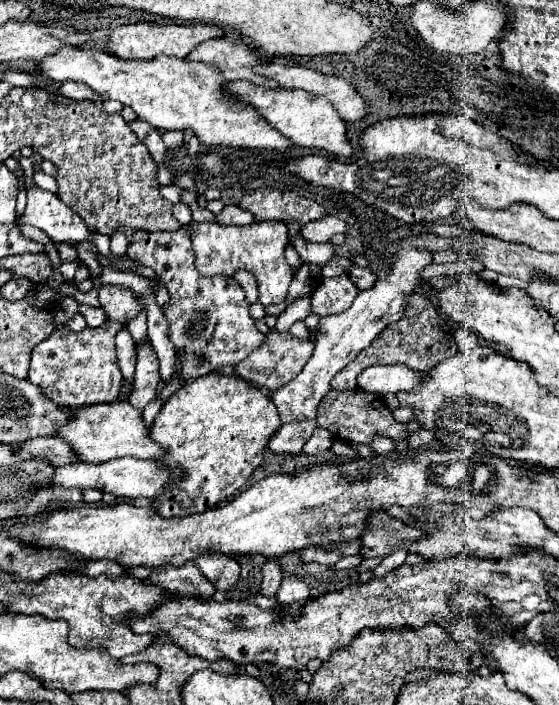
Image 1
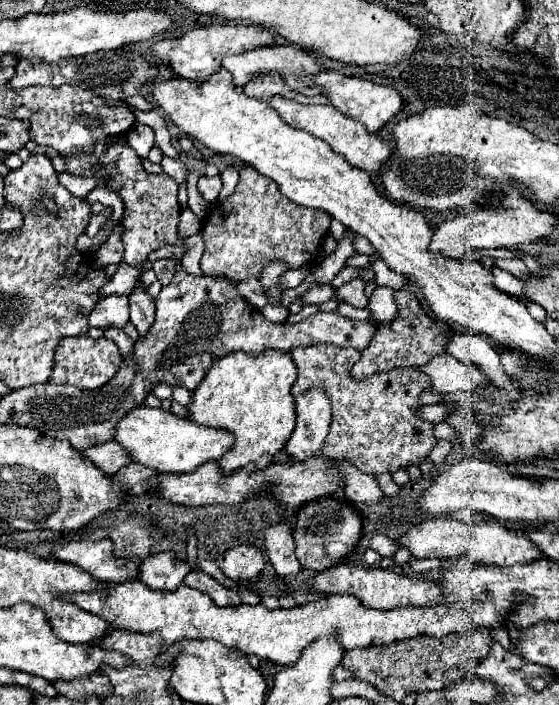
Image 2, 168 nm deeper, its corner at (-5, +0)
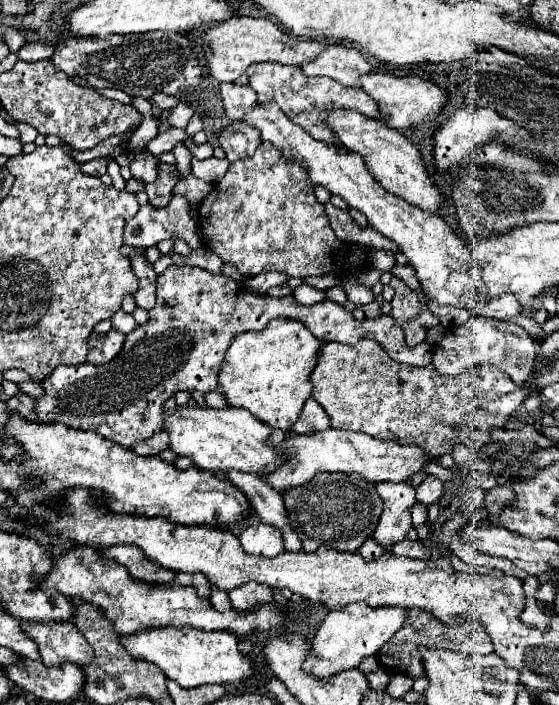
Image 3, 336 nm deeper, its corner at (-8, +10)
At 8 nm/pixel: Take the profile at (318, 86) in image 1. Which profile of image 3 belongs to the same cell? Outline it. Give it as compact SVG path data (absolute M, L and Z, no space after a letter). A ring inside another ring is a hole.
M370 72L370 74L360 76L360 88L376 102L376 106L380 110L380 122L384 122L386 126L390 126L394 130L404 130L404 128L410 128L424 120L434 118L446 102L444 90L440 90L436 84L416 78L416 76L398 78L398 76L386 74L386 72Z

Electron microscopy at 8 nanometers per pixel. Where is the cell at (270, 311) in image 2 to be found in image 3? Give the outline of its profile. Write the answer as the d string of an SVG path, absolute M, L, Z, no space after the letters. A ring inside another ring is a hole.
M308 284L298 286L298 288L292 292L292 296L294 296L294 300L296 300L298 304L314 304L314 302L324 300L324 292L322 292L322 290L316 290L316 288L308 286Z

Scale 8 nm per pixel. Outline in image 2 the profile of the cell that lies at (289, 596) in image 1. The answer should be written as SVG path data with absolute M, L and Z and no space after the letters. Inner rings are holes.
M285 522L271 524L265 532L265 550L269 562L273 564L277 574L291 578L301 570L301 564L295 556L295 542L291 536L291 528Z

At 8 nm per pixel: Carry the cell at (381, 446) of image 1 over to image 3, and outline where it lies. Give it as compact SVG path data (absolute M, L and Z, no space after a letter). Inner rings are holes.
M428 476L428 478L416 488L416 500L422 502L422 504L426 504L426 506L434 504L434 502L440 498L440 494L442 494L442 482L440 482L438 478L432 478L432 476Z

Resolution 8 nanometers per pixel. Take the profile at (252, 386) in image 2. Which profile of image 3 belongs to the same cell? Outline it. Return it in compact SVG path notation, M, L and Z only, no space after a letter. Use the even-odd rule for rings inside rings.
M286 318L272 320L264 330L240 334L232 340L218 374L218 392L226 398L228 406L246 408L272 428L266 446L278 446L300 418L302 406L312 394L308 378L320 344L302 322Z

